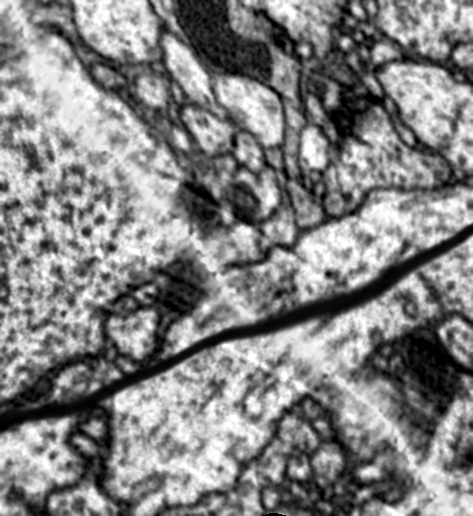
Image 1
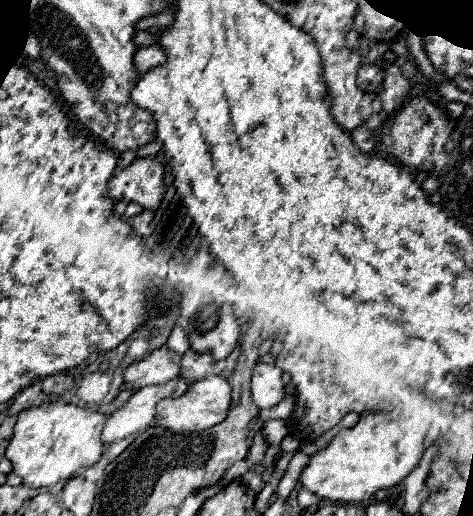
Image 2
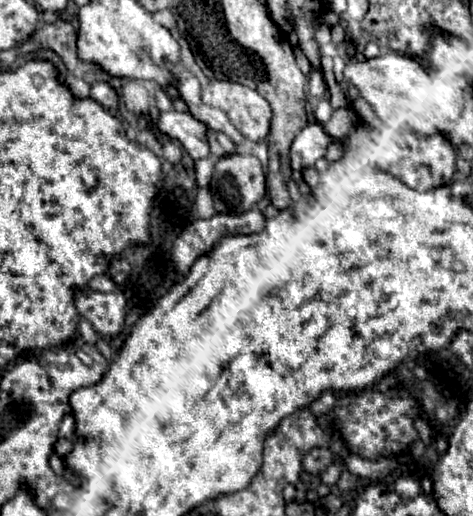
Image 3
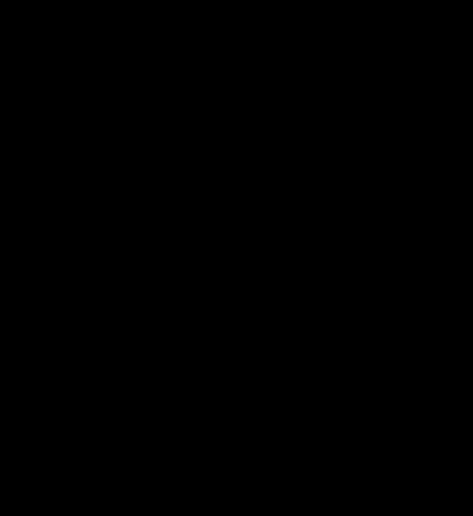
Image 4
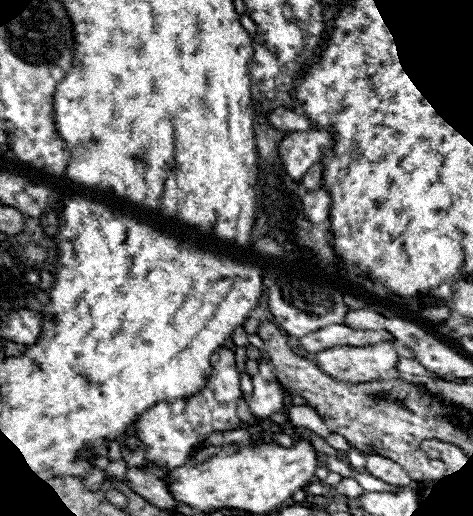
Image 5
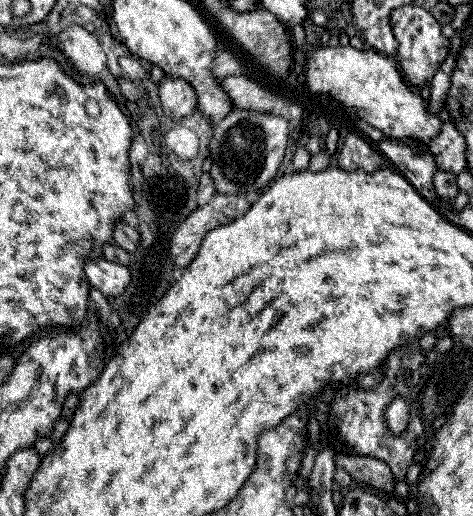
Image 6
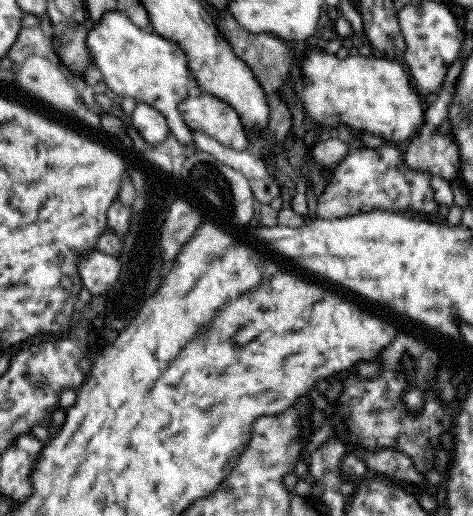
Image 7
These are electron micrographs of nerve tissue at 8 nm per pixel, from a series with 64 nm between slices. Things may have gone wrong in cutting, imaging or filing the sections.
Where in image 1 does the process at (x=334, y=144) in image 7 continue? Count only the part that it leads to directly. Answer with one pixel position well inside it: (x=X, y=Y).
(x=314, y=155)

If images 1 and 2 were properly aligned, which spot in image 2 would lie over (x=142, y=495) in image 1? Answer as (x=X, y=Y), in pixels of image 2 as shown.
(x=230, y=4)

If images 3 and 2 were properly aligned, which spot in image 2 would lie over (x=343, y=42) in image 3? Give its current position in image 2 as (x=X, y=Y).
(x=273, y=498)

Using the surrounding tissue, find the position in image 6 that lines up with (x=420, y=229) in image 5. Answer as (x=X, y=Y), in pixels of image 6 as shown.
(x=77, y=137)

